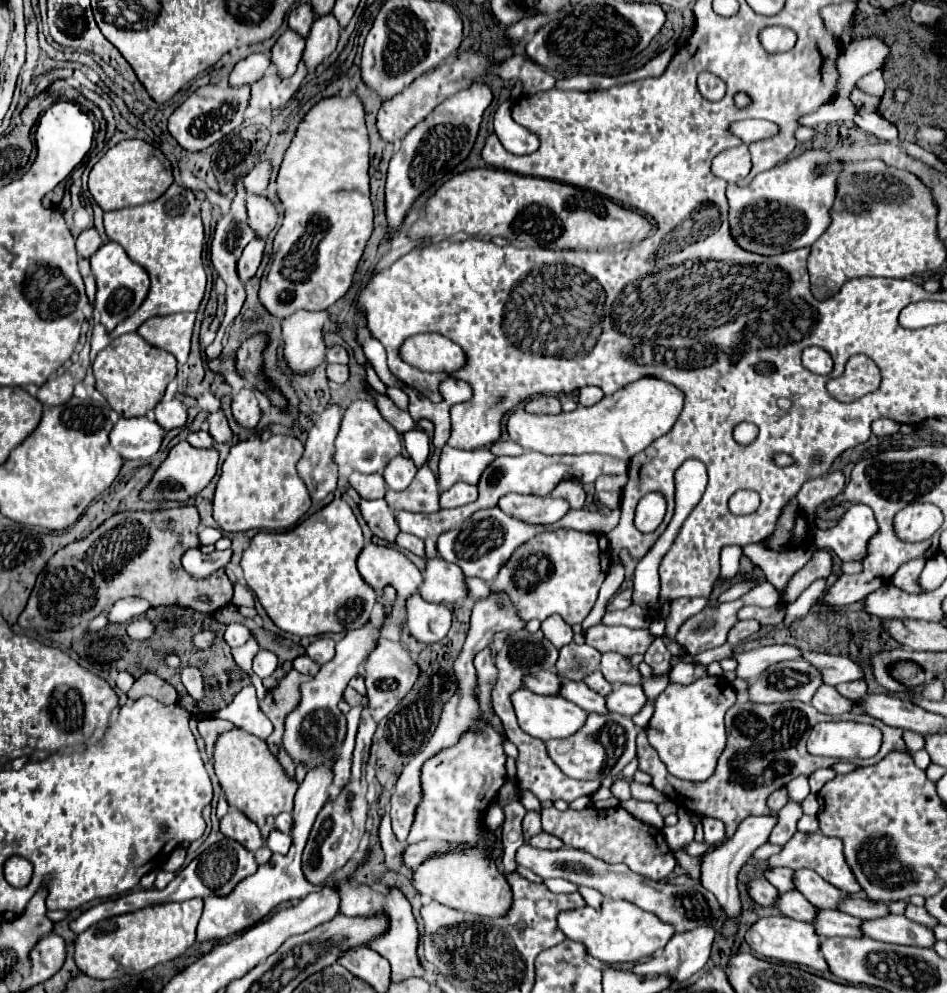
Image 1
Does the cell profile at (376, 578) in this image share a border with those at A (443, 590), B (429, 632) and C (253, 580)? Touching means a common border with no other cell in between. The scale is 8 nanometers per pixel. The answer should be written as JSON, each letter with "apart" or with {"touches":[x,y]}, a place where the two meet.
{"A":{"touches":[420,582]},"B":{"touches":[404,607]},"C":{"touches":[360,572]}}

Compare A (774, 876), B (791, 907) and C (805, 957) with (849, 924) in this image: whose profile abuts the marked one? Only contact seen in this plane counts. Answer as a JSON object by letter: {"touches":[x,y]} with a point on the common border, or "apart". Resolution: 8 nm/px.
{"A":"apart","B":{"touches":[816,916]},"C":{"touches":[815,931]}}

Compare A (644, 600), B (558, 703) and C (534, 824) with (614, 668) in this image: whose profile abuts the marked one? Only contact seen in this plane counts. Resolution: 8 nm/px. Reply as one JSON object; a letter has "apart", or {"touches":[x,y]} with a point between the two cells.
{"A":"apart","B":"apart","C":"apart"}

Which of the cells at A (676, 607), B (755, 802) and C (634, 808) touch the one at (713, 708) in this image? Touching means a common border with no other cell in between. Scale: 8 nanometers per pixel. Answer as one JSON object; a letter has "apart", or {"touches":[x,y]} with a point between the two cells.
{"A":"apart","B":{"touches":[716,760]},"C":"apart"}

